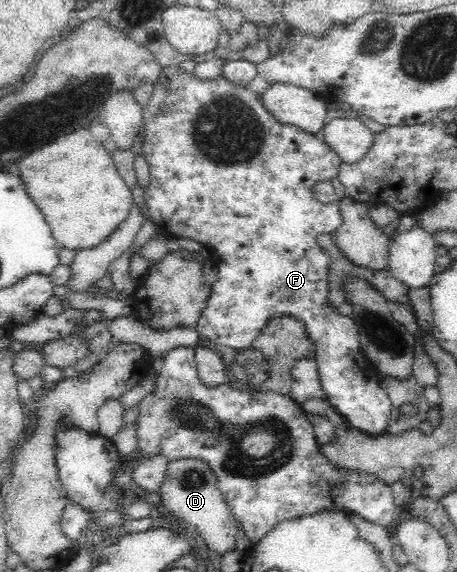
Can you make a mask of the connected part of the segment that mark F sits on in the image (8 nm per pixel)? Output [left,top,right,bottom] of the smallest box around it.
[141,65,392,438]

